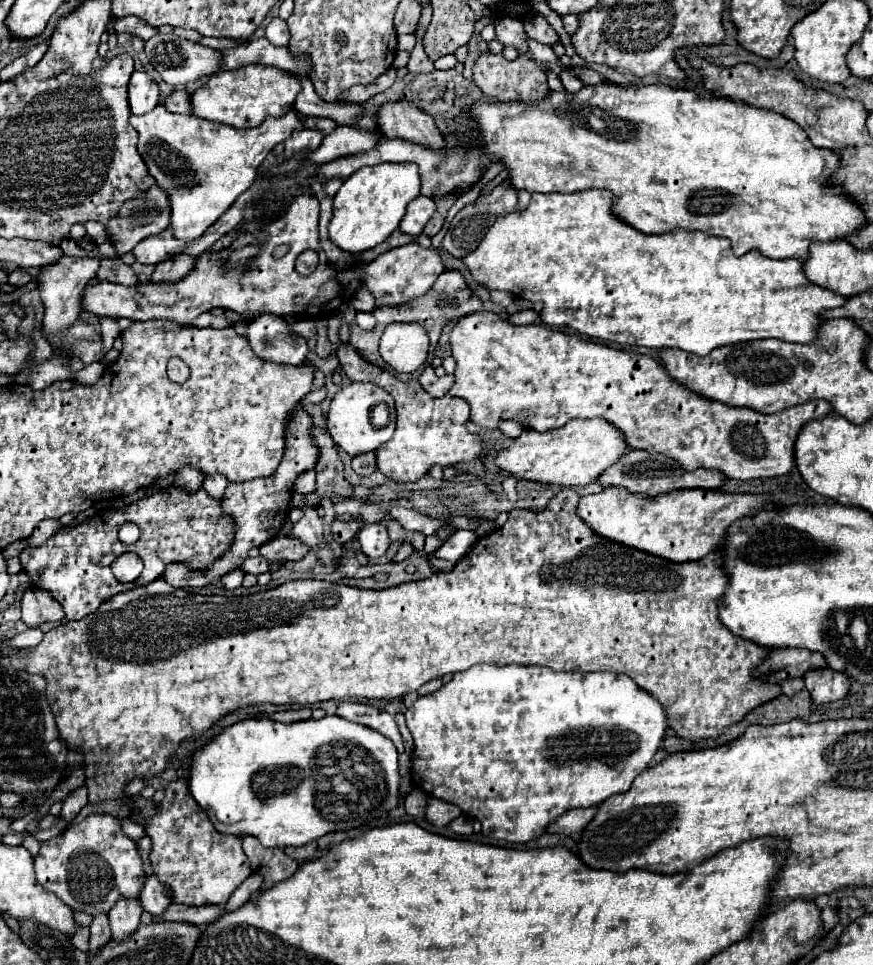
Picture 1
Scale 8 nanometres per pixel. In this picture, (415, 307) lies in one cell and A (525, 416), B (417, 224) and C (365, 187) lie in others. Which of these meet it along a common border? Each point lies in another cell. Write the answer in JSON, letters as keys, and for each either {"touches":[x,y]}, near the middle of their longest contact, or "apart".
{"A":{"touches":[468,315]},"B":"apart","C":"apart"}

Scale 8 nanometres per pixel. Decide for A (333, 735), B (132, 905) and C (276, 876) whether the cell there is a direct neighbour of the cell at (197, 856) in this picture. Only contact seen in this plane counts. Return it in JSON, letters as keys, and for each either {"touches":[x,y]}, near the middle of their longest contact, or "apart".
{"A":{"touches":[206,813]},"B":"apart","C":{"touches":[246,855]}}

